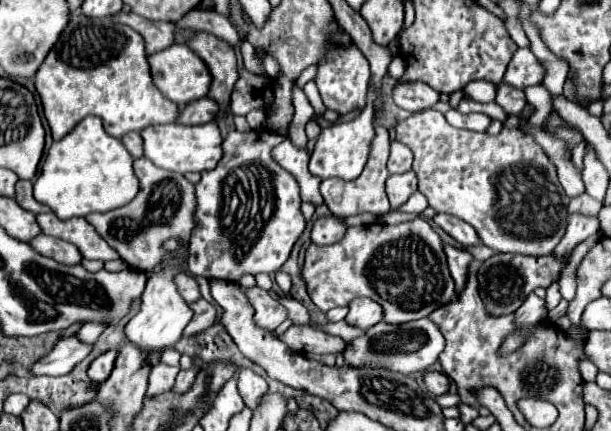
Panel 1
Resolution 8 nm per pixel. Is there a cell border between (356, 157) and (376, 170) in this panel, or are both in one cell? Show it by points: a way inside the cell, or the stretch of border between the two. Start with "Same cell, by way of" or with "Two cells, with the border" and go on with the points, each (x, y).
Two cells, with the border (321, 179), (339, 178), (341, 181), (354, 181), (358, 178), (365, 170), (366, 162), (369, 159), (375, 126)

